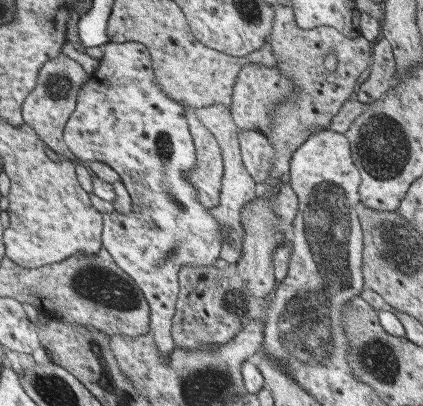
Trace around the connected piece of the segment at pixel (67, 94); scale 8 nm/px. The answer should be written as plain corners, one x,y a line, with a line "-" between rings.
61,54
59,58
50,60
41,68
37,88
29,94
29,98
23,104
23,117
26,123
35,128
43,141
51,149
55,149
55,153
67,157
67,160
75,159
76,155
66,142
64,131
77,109
79,93
90,78
90,73
87,73
77,61

